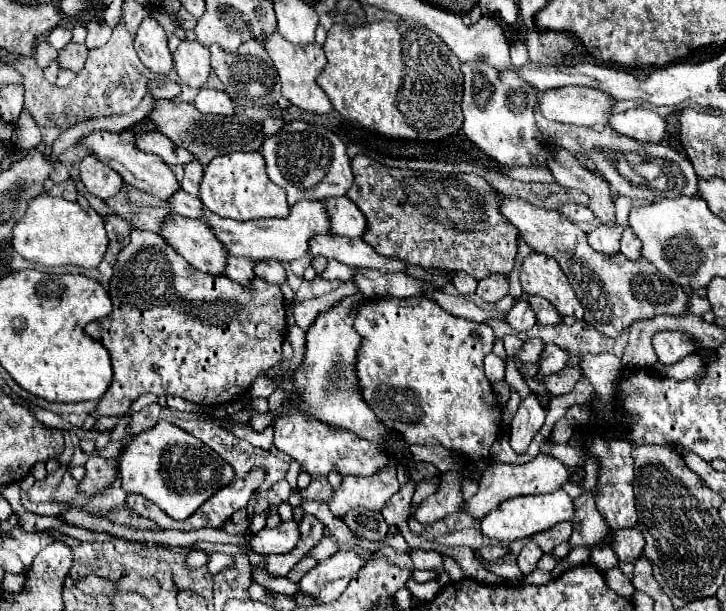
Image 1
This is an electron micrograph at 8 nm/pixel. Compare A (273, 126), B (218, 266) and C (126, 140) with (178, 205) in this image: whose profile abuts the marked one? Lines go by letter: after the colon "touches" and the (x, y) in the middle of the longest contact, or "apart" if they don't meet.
A: apart
B: touches (189, 217)
C: touches (173, 195)

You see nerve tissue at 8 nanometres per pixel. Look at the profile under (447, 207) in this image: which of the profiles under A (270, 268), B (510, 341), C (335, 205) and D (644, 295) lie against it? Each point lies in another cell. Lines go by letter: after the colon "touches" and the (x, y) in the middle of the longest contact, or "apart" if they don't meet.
A: apart
B: apart
C: touches (361, 212)
D: touches (505, 217)

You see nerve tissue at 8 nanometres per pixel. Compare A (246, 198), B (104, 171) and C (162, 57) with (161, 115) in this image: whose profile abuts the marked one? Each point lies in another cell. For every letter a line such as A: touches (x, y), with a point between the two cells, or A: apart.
A: touches (231, 152)
B: apart
C: apart

